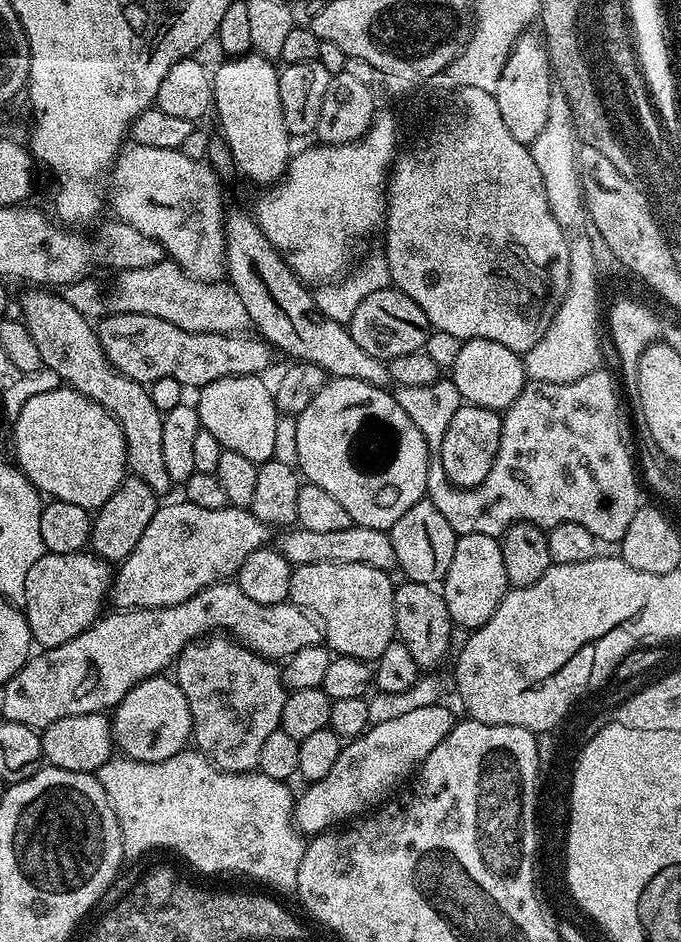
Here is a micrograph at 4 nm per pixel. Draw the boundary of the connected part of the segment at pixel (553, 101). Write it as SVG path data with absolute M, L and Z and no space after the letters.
M553 94L550 98L550 118L546 118L542 134L538 134L538 138L530 147L534 163L542 173L542 186L546 186L546 202L550 202L550 214L554 214L554 222L558 222L558 226L565 230L578 227L579 216L585 211L584 191L580 185L580 171L576 165L578 139L575 124L564 95Z

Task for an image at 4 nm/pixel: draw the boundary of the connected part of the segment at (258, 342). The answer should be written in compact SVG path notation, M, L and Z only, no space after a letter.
M137 312L108 314L101 324L95 325L95 330L108 361L126 378L134 378L134 382L145 386L152 386L155 380L177 380L199 390L218 378L260 376L274 357L268 341L256 334L187 332L162 322L162 318Z

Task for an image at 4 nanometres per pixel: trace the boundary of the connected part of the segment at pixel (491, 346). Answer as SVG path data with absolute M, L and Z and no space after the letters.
M474 338L461 343L458 359L450 370L450 378L464 404L495 410L510 407L526 383L521 353L506 350L502 342L490 342L486 338Z

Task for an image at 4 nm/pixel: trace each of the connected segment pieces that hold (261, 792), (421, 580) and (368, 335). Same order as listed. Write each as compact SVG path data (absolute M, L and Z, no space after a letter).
M185 750L162 762L113 758L101 766L98 779L114 814L126 824L132 858L151 848L173 848L204 872L237 872L284 892L295 889L306 840L294 819L294 792L285 781L266 778L259 770L223 772L198 750Z
M428 499L419 500L390 530L394 542L396 555L396 568L404 571L407 579L419 584L439 585L443 581L446 570L450 570L450 562L454 559L454 546L456 545L456 531L442 518L438 506L434 506Z
M395 286L379 288L374 294L366 294L362 302L358 302L358 310L354 310L354 318L346 325L348 333L366 350L366 354L376 356L382 361L398 358L398 354L414 354L423 349L430 331L426 314L422 314L422 306L414 302Z

